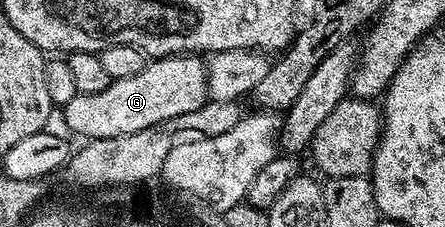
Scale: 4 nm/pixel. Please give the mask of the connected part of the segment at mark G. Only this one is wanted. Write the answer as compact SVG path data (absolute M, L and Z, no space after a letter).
M192 53L170 55L145 62L142 73L134 73L134 77L111 80L109 87L101 92L78 93L74 101L62 108L62 115L69 129L76 135L85 135L85 140L109 139L136 133L147 126L157 127L162 121L180 117L182 113L192 113L208 98L205 60Z

